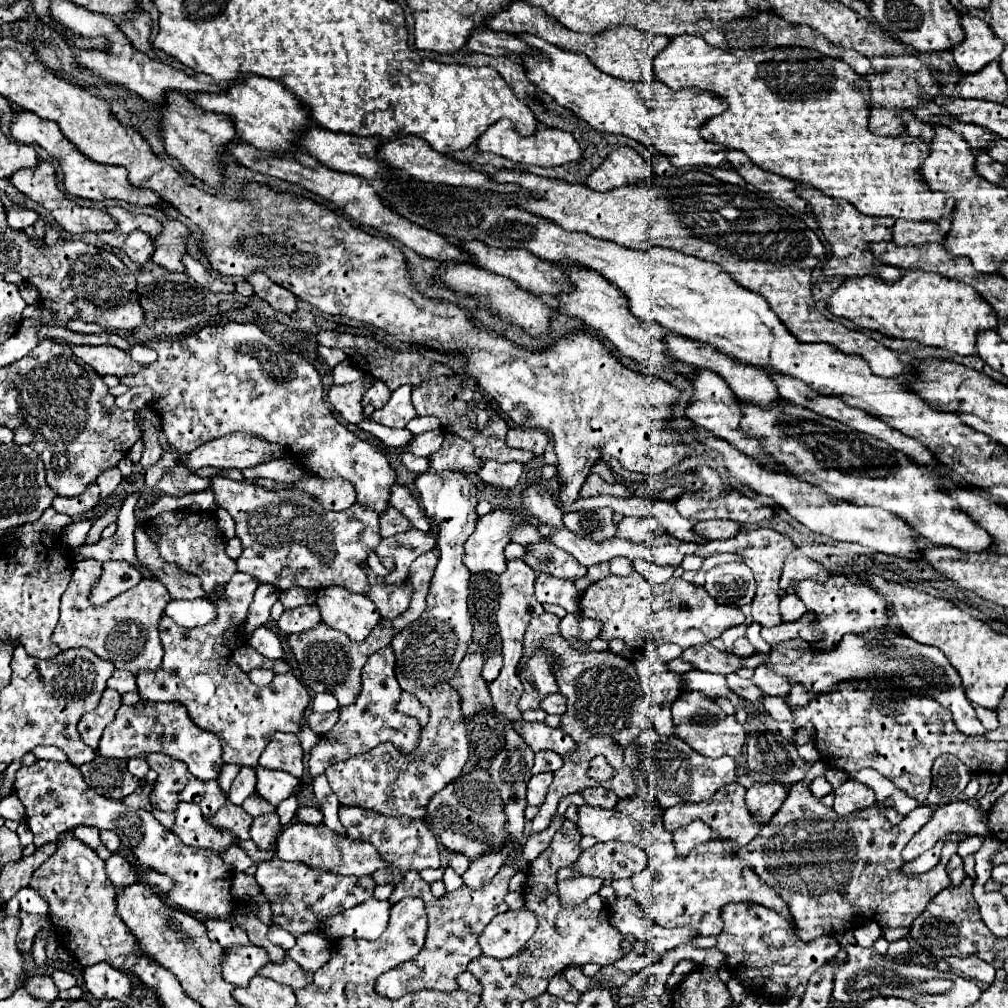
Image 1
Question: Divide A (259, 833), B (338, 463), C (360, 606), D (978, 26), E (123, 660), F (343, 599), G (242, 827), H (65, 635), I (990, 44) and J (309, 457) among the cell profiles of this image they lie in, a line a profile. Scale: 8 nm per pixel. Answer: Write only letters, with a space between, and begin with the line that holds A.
A
B J
C F
D I
E H
G

